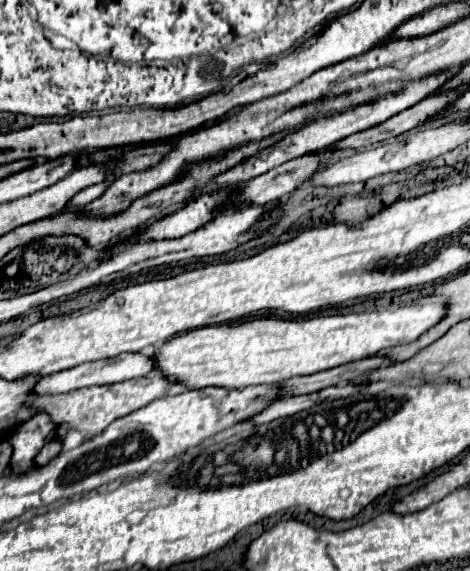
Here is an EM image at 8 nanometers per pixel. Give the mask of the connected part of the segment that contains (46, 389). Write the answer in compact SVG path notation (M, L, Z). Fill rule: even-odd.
M120 353L118 357L110 357L108 361L92 361L88 365L78 365L76 369L66 369L64 373L54 373L52 377L42 377L36 381L36 387L32 389L34 395L58 395L58 393L70 393L82 387L94 387L94 385L112 385L120 381L128 381L134 377L144 377L154 371L152 357L146 357L142 353Z

